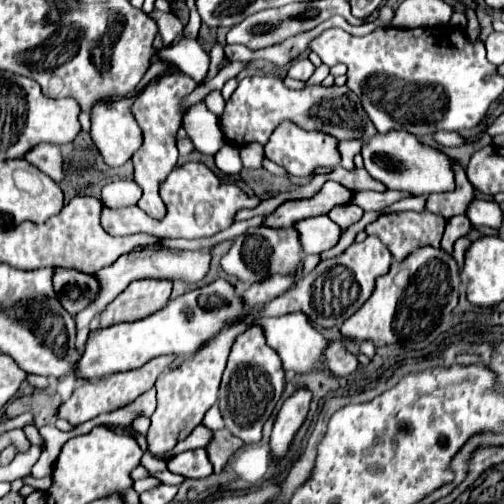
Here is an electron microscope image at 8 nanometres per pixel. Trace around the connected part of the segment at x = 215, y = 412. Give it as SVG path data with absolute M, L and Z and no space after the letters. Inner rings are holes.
M213 405L213 407L205 413L203 423L205 423L211 431L219 431L219 429L223 429L223 419L221 419L221 413L219 413L219 407L217 407L217 405Z

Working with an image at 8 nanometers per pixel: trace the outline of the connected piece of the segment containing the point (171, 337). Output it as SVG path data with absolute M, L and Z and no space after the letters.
M217 279L207 287L195 289L169 301L167 307L147 315L145 319L97 327L87 339L77 375L85 379L99 379L117 371L137 369L159 355L191 355L213 335L217 335L227 321L237 323L249 313L253 311L243 307L241 299L235 295L233 285L229 285L225 279Z

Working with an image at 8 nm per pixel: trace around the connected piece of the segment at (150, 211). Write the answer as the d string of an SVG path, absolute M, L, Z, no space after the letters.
M163 73L157 85L151 85L145 89L143 95L137 97L135 105L133 105L133 115L143 131L143 145L135 151L133 155L133 165L135 165L135 173L133 173L133 181L143 189L143 197L139 199L137 207L141 207L147 215L155 217L155 219L163 219L165 217L165 205L159 197L159 183L171 173L171 169L177 163L177 145L175 145L175 135L181 127L181 115L183 115L183 107L181 101L185 95L189 95L189 91L193 91L197 87L197 83L183 73Z

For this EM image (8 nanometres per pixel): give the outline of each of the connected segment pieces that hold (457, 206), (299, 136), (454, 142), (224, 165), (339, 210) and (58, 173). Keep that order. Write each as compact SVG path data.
M455 163L455 183L457 183L457 189L453 193L431 193L427 197L427 203L425 203L425 209L429 213L435 213L435 215L441 215L445 219L451 219L455 215L465 215L469 205L475 201L475 187L467 181L465 177L465 171L459 163Z
M283 121L269 137L265 145L265 157L285 167L295 177L309 177L317 167L335 167L341 163L339 139L323 131L305 131L293 121Z
M439 131L435 133L435 141L441 147L459 147L461 143L465 143L465 139L459 133L447 133L447 131Z
M225 143L217 155L215 155L215 163L217 167L223 171L223 173L229 173L229 175L237 175L243 167L241 163L241 145L235 145L235 143Z
M349 204L343 207L335 207L327 215L341 229L345 230L350 225L358 222L363 214L364 211L359 206Z
M39 143L31 151L27 151L25 159L31 165L35 165L39 171L43 171L45 175L49 175L55 183L59 183L63 179L63 169L61 169L63 159L61 159L61 153L59 153L57 145Z

